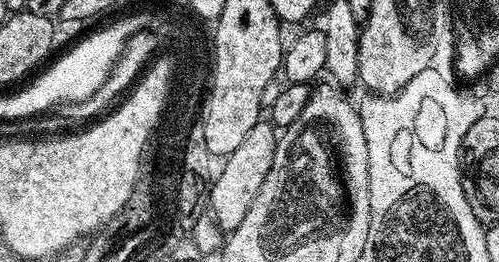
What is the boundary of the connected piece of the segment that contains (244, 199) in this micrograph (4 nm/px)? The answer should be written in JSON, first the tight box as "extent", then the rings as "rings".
{"extent":[209,121,278,233],"rings":[[[260,121],[253,125],[253,129],[249,129],[245,141],[241,141],[241,145],[237,145],[237,149],[233,149],[233,153],[229,153],[222,160],[223,168],[220,169],[219,176],[214,176],[209,187],[209,215],[220,231],[230,233],[237,229],[237,225],[241,225],[241,220],[245,218],[245,213],[249,213],[253,197],[257,197],[265,177],[269,177],[269,168],[273,166],[273,153],[277,153],[278,144],[276,128],[270,122]]]}

